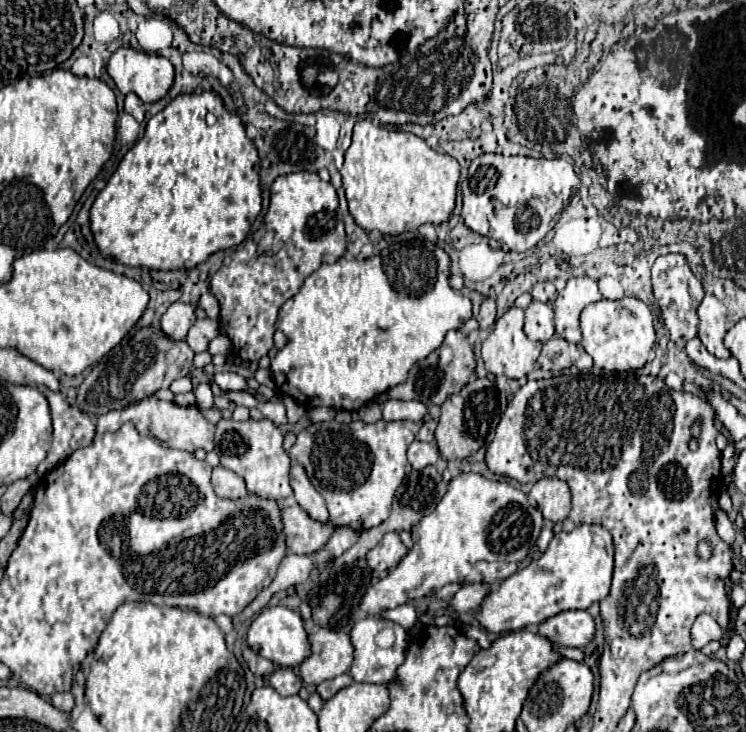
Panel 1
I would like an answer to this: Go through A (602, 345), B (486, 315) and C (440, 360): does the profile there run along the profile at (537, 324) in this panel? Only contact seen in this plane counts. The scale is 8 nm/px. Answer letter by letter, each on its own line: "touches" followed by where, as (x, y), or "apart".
A: apart
B: apart
C: apart

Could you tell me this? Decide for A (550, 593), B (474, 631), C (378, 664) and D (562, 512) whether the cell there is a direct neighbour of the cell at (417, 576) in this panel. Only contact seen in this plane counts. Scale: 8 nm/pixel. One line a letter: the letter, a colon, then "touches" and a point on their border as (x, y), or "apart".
A: touches (505, 578)
B: apart
C: touches (370, 615)
D: touches (535, 506)

